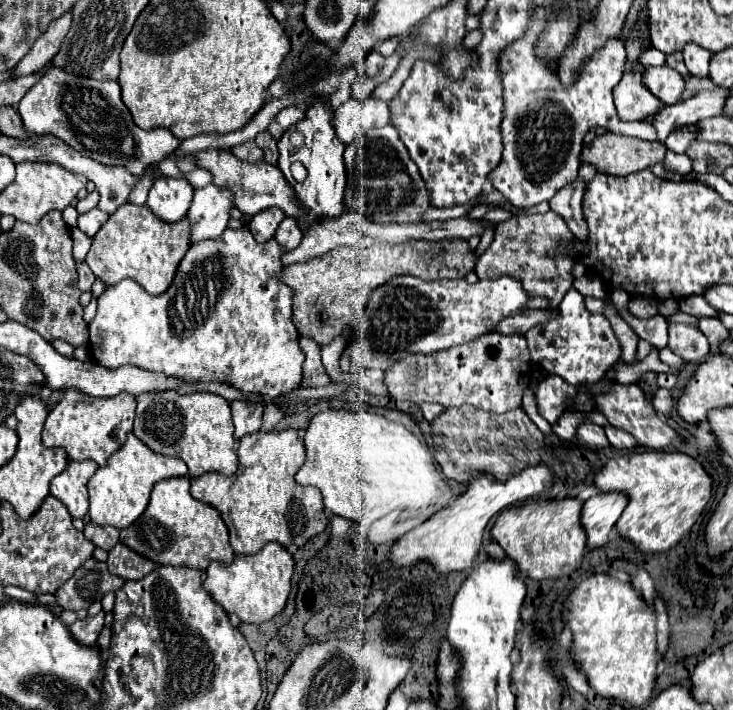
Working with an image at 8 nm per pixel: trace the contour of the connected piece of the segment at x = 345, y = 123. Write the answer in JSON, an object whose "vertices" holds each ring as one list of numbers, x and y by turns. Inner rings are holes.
{"vertices":[[377,96,367,100,351,98,335,110,335,132,343,144,351,144,355,138,367,134,371,128,381,128,389,122,389,106]]}

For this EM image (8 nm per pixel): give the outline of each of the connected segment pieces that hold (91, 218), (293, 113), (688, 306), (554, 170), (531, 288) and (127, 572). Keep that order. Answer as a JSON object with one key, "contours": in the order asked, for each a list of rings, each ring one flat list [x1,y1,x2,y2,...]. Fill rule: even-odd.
{"contours":[[[93,208,93,210,89,210,89,212,85,212,85,214,79,214,79,228,87,234,87,236,95,236,97,234,97,230,103,226,103,222,109,218,109,214,105,214,103,210,97,210,97,208]],[[289,106,289,108,281,110,281,112,275,116,275,122,279,122,279,124,287,130,291,124,299,122,303,116,305,116,305,110,303,110,303,108,299,108,299,106]],[[689,296,689,298,683,298,679,302,679,308,695,318,701,318,701,316,717,316,717,312,703,300,703,296]],[[537,6,529,18,527,30,517,42,505,46,499,54,499,70,503,80,505,114,501,122,503,158,489,174,489,182,513,206,529,208,543,200,551,200,557,190,571,184,581,166,583,138,591,128,603,126,617,134,657,140,651,126,643,122,621,122,613,106,611,90,623,76,625,48,619,38,609,38,601,50,591,54,573,84,563,86,555,62,537,56,537,42,549,26,549,8]],[[531,214,531,216,515,216,497,224,495,240,491,246,477,258,475,272,479,278,495,278,497,274,513,274,525,286,525,290,533,296,547,296,551,300,549,308,557,308,565,292,573,286,573,254,569,254,569,246,573,246,575,234,567,228,565,220,555,214],[549,250,565,250,565,254,549,256]],[[117,544,107,558,107,566,113,574,125,578,125,580,139,580,151,570,157,570,159,564,155,564,149,558,141,558,137,552,129,550,125,544]]]}

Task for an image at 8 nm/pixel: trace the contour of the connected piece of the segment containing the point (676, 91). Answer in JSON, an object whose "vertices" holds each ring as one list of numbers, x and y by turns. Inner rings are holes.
{"vertices":[[669,64,663,66,651,66,645,72,645,86,659,96,665,104,675,104,683,100,683,88,685,88,685,80,683,76,671,68]]}

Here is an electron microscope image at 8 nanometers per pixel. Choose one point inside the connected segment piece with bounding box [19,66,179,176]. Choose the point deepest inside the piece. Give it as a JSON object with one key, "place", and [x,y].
{"place":[89,115]}

